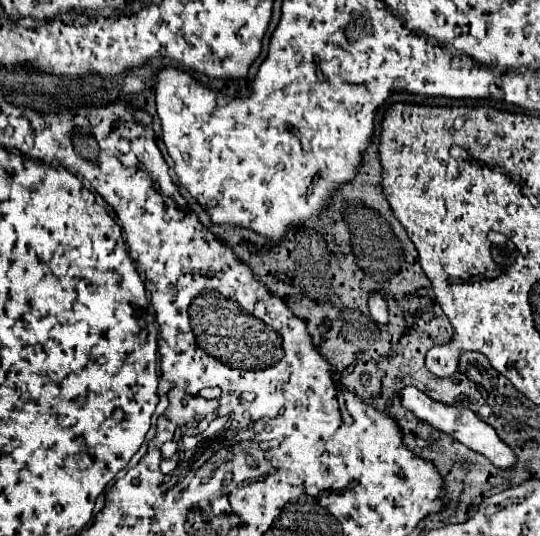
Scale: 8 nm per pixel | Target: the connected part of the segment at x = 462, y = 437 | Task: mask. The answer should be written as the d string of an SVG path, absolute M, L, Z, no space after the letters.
M407 386L401 390L401 406L407 408L409 412L413 412L419 420L431 424L433 428L453 436L455 440L459 440L461 444L469 446L471 450L487 456L497 468L511 468L515 464L515 454L513 450L497 436L495 428L491 428L487 422L483 422L475 412L471 412L469 408L459 408L459 406L449 406L449 404L443 404L443 402L435 402L431 400L427 394L423 394L421 390L417 390L415 386Z

